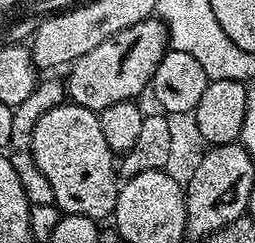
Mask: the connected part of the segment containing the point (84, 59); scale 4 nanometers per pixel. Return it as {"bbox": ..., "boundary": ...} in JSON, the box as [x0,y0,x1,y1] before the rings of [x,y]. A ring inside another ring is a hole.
{"bbox":[66,18,169,113],"boundary":[[[159,18],[138,21],[90,49],[90,53],[82,53],[82,57],[71,63],[66,71],[67,98],[97,113],[110,105],[118,105],[118,101],[135,100],[140,97],[136,95],[149,90],[154,73],[169,47],[168,30]]]}

